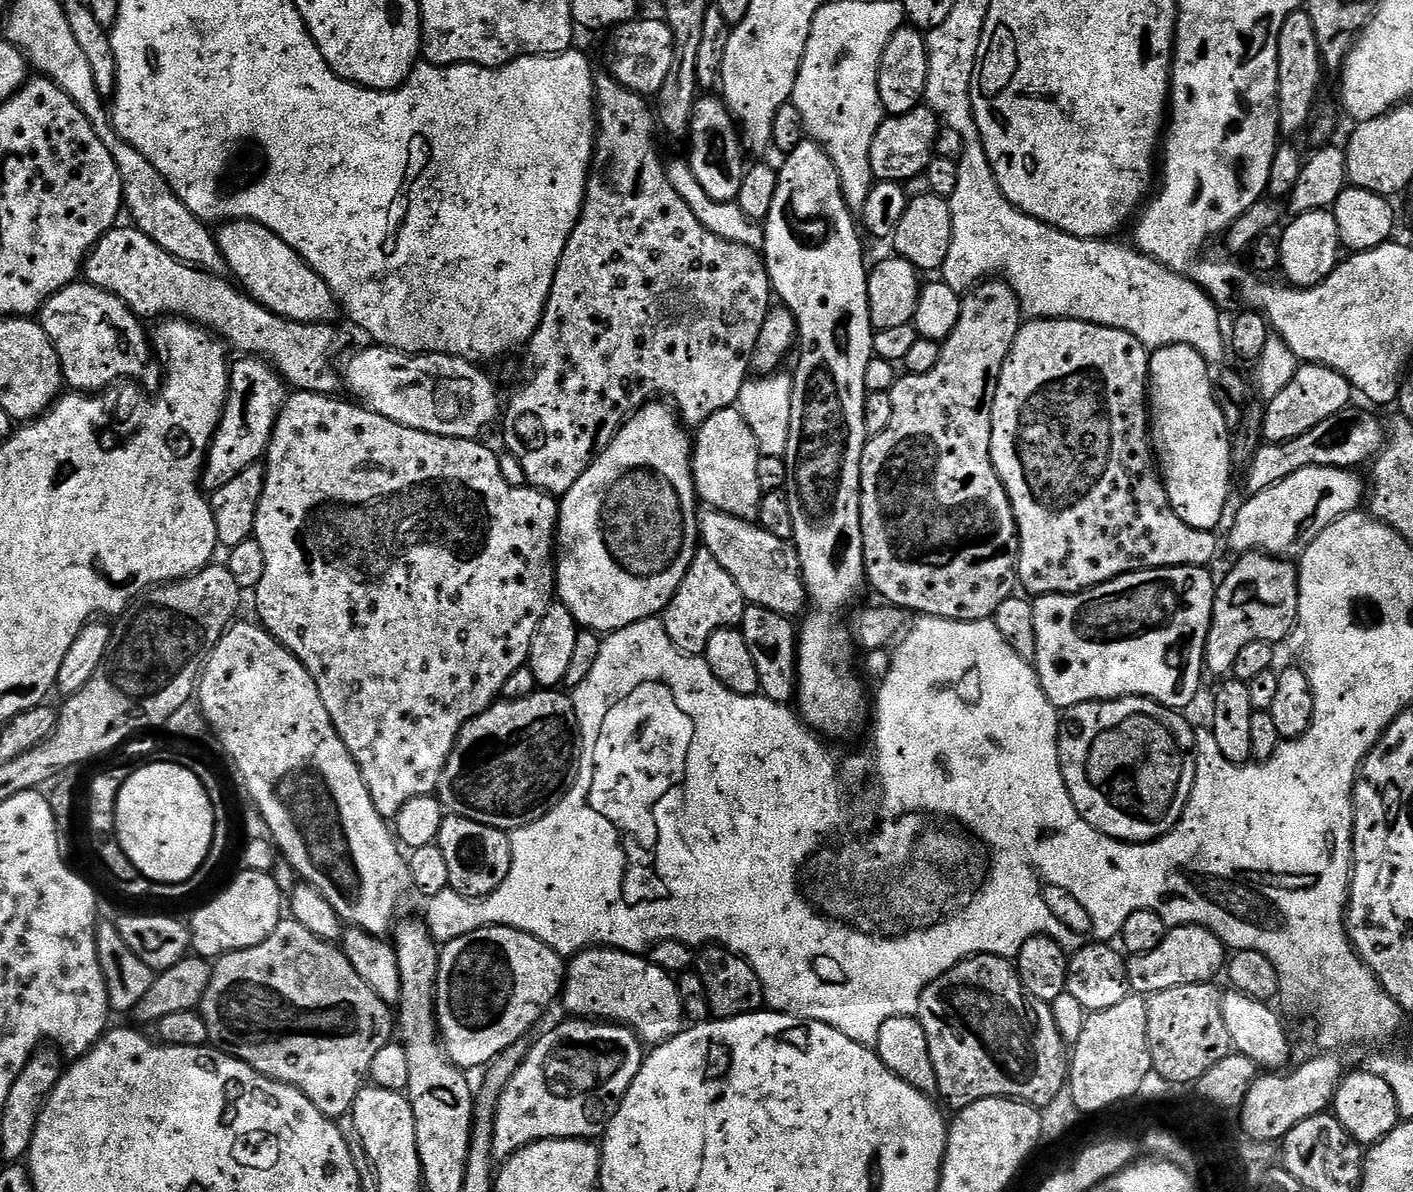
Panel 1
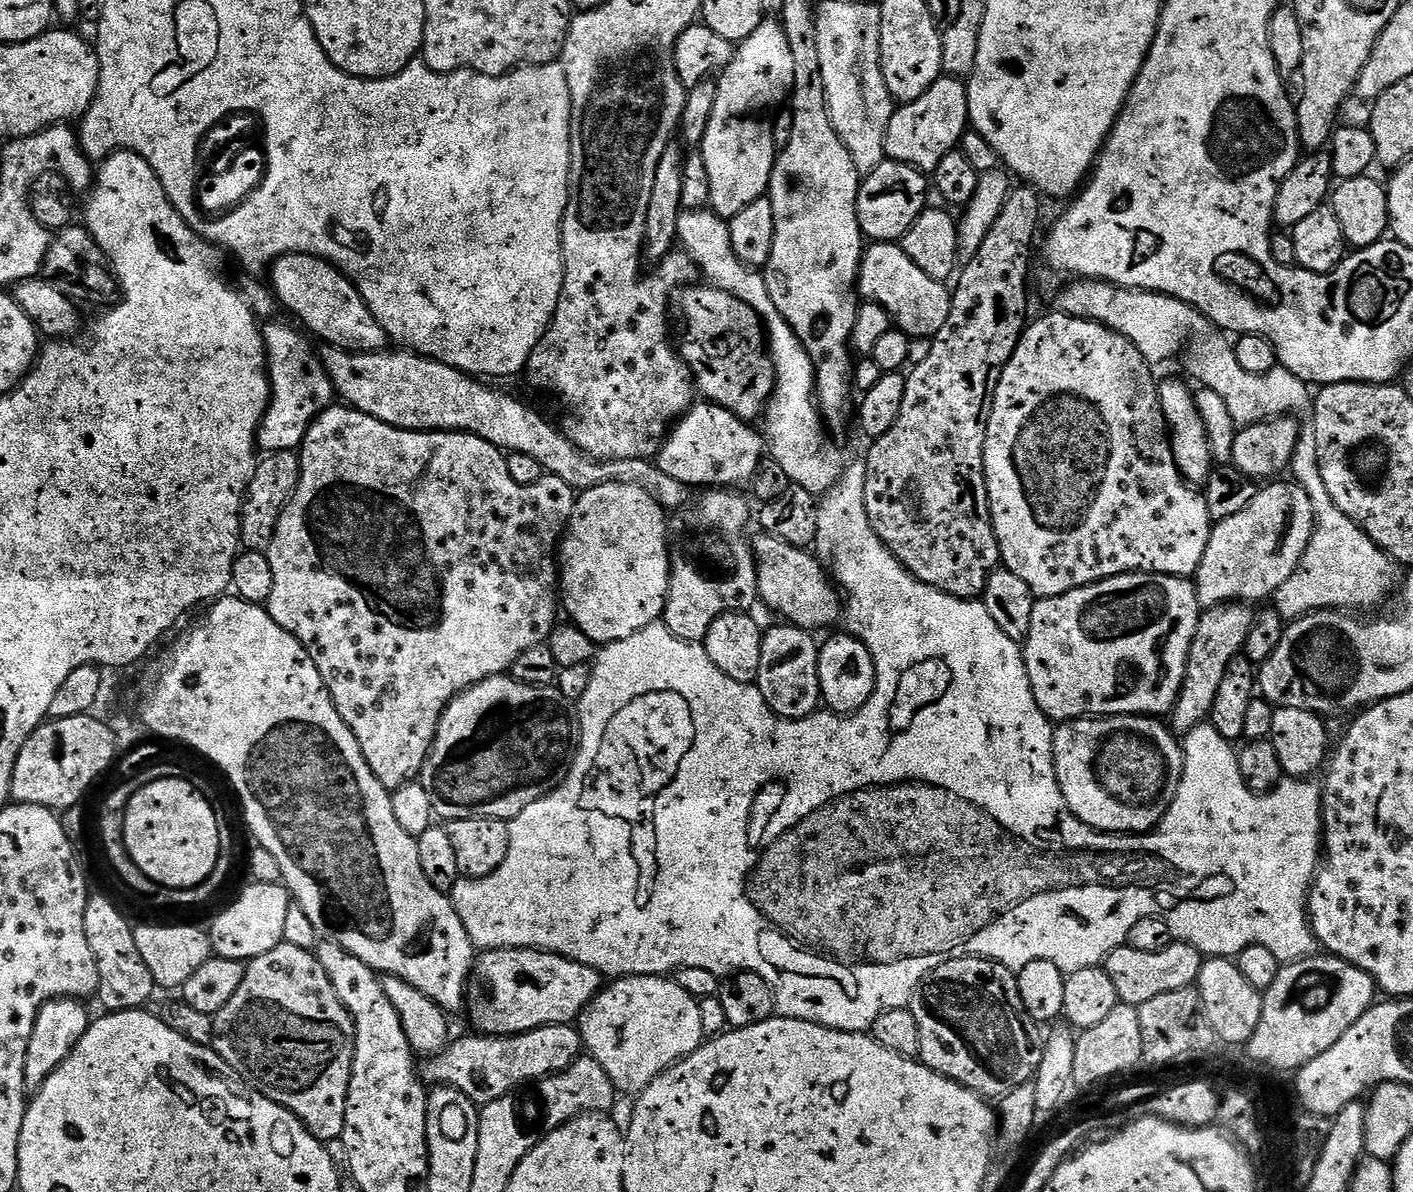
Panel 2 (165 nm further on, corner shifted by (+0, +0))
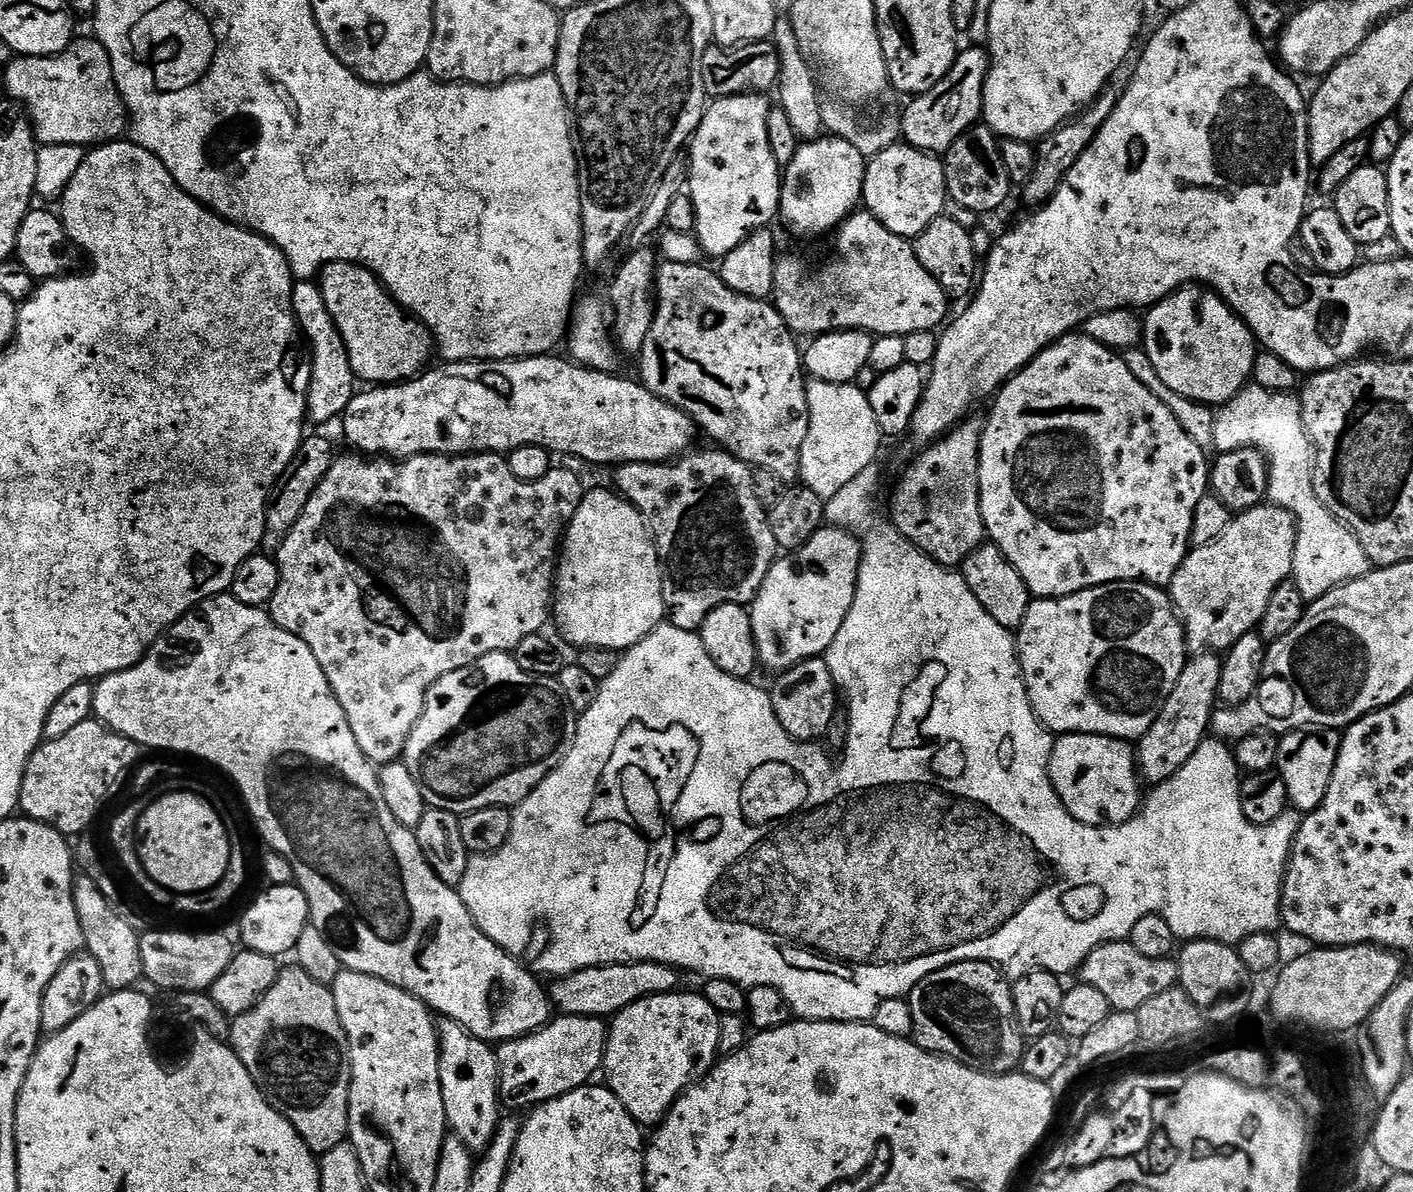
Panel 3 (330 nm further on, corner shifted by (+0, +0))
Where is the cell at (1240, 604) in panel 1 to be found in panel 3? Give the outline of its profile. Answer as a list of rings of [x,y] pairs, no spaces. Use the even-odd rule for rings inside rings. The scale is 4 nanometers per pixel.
[[[1211,650],[1193,655],[1185,663],[1178,682],[1174,682],[1174,690],[1170,690],[1170,698],[1166,698],[1158,718],[1154,718],[1154,726],[1135,745],[1138,775],[1145,785],[1155,786],[1178,774],[1209,735],[1212,713],[1217,711],[1220,698],[1220,661],[1221,657]]]

